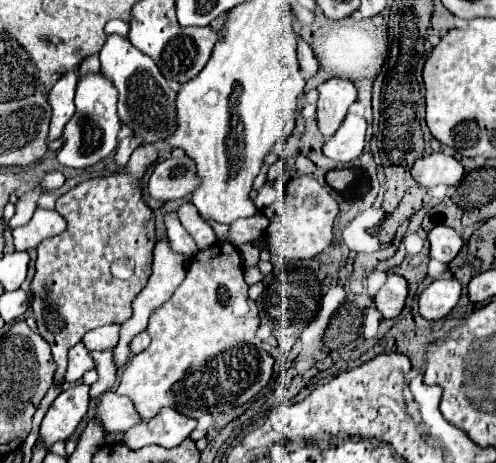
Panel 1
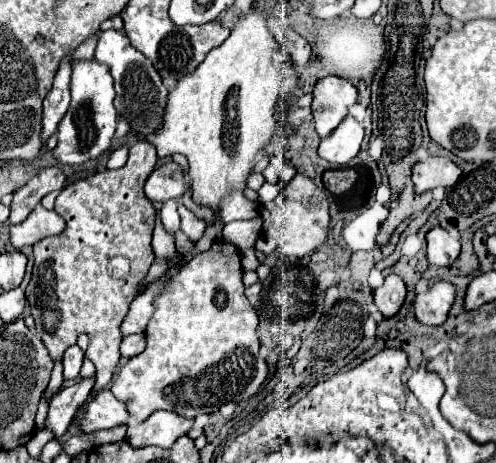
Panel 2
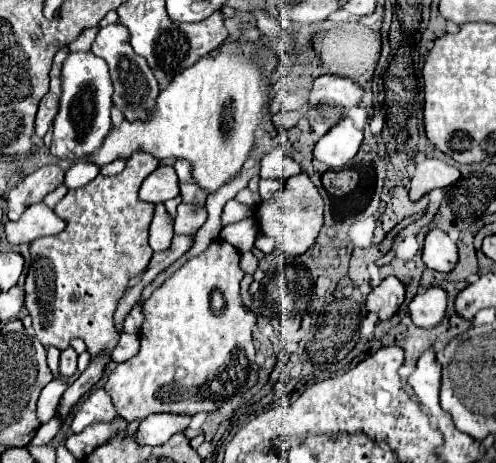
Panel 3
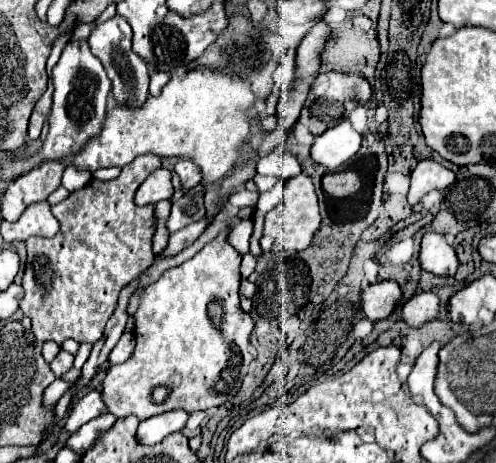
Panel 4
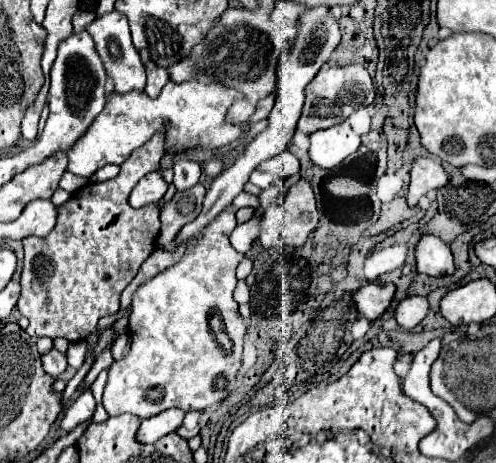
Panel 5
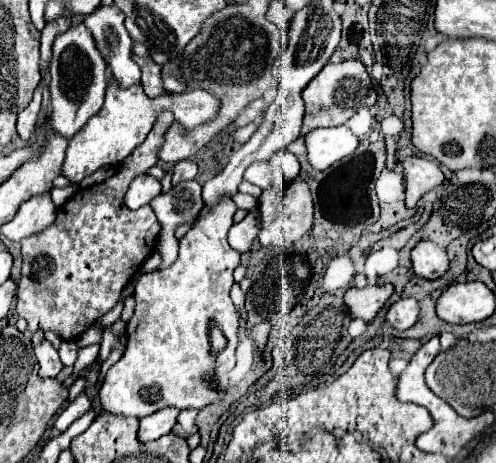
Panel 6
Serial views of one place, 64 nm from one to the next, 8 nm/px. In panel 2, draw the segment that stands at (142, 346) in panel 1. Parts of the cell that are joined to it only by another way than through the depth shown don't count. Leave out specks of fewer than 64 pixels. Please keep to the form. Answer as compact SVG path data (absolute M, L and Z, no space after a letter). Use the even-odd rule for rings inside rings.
M132 334L132 336L124 336L122 344L120 344L120 356L122 358L132 358L136 354L140 354L144 350L144 336L142 334Z

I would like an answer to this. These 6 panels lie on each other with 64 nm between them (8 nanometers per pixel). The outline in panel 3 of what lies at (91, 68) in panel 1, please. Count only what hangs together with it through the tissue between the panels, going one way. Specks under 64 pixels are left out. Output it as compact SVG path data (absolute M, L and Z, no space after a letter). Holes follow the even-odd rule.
M98 26L96 28L86 28L86 32L82 32L74 42L72 42L72 52L88 52L92 40L98 34Z

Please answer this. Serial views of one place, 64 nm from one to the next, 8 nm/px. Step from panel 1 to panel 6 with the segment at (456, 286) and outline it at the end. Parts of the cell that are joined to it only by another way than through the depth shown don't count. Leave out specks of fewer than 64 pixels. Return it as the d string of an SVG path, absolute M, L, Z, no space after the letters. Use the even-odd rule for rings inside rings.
M400 298L388 308L386 322L396 330L408 330L416 324L420 314L420 302L414 298Z

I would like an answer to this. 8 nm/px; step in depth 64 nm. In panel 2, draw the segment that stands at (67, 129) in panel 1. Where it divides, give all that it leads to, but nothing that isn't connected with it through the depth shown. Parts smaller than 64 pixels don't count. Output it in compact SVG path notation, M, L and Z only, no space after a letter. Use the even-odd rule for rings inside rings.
M72 60L70 66L72 66L70 108L64 114L64 120L60 120L60 128L56 132L58 144L54 148L54 156L62 164L80 166L104 154L112 144L112 136L116 130L116 116L118 116L112 104L116 92L106 64L100 64L98 60Z

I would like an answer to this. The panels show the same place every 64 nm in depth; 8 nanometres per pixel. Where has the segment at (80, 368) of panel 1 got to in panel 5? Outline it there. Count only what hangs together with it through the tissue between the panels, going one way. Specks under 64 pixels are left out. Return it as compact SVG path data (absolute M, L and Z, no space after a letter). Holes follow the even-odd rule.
M48 350L44 356L42 356L42 366L44 366L44 372L50 374L50 376L60 376L64 370L66 370L66 356L58 350Z

